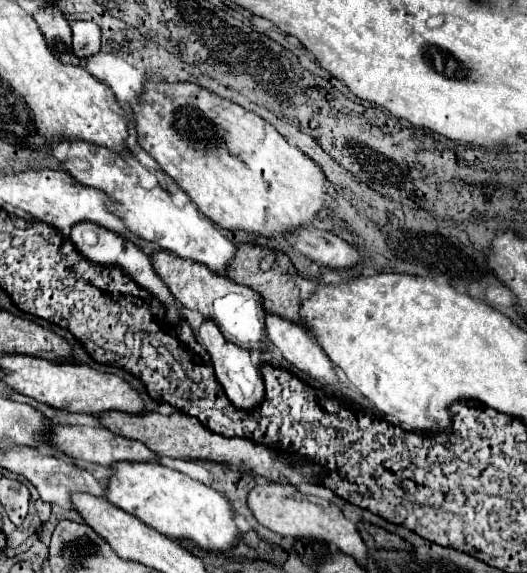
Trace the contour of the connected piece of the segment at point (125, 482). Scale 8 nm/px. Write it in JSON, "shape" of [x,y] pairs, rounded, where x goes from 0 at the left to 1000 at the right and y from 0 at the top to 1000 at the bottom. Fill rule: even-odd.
{"shape":[[[231,805],[231,808],[216,808],[213,812],[213,829],[201,843],[201,871],[209,878],[216,878],[220,885],[235,888],[239,895],[262,902],[269,913],[285,916],[288,923],[304,927],[307,934],[323,937],[323,941],[361,941],[368,944],[376,955],[391,958],[391,962],[410,962],[410,965],[425,965],[429,958],[436,958],[444,951],[444,944],[452,941],[452,920],[440,906],[440,881],[406,853],[391,850],[380,839],[311,815],[304,808],[247,808],[247,805]]]}

